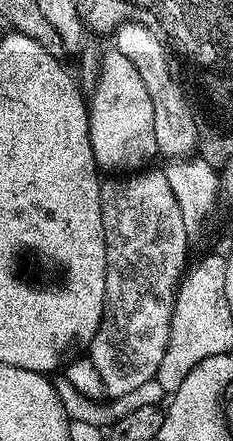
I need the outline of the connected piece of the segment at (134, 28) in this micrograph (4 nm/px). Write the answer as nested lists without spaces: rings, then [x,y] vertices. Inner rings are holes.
[[[125,23],[121,27],[118,27],[115,32],[115,38],[117,38],[117,41],[115,41],[115,48],[119,51],[119,53],[123,53],[123,56],[127,57],[128,60],[131,61],[131,64],[135,65],[135,67],[139,71],[140,79],[142,79],[142,81],[147,87],[148,96],[151,97],[152,108],[154,109],[155,115],[155,140],[158,141],[158,152],[160,152],[162,156],[164,156],[165,154],[167,157],[166,160],[169,161],[181,161],[184,160],[186,157],[192,156],[194,152],[196,152],[197,144],[199,142],[199,119],[198,116],[197,119],[195,116],[193,116],[194,108],[191,106],[191,103],[191,108],[189,108],[189,103],[187,100],[185,100],[186,92],[183,90],[183,87],[183,92],[181,92],[180,85],[177,84],[175,80],[173,80],[173,71],[171,68],[169,68],[169,59],[171,60],[171,55],[170,52],[167,50],[165,44],[161,42],[161,38],[159,38],[159,36],[157,36],[155,33],[151,33],[151,29],[147,29],[143,25],[139,25],[138,23]]]

